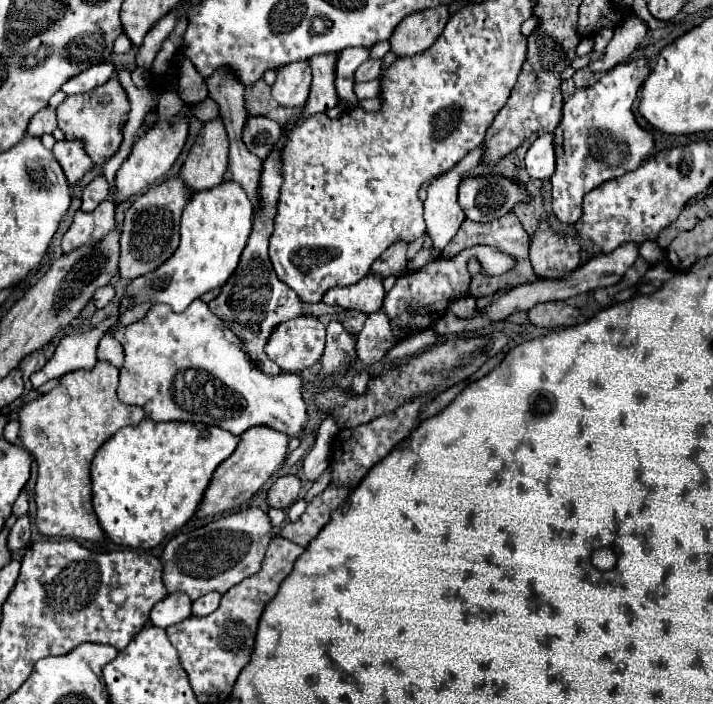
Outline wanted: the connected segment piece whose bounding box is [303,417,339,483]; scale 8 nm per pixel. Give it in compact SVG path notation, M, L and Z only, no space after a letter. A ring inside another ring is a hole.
M329 417L321 423L321 427L317 431L317 437L315 437L315 443L303 459L303 473L311 483L317 481L319 475L329 467L331 445L333 445L333 439L335 439L337 431L339 431L339 427L333 417Z

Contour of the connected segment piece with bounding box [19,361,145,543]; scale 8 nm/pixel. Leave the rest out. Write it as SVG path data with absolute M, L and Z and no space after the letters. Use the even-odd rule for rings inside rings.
M99 361L93 371L71 371L61 377L61 383L51 389L49 393L25 403L19 411L21 431L19 439L23 447L37 459L39 463L39 477L35 485L35 503L37 503L37 519L35 525L41 535L55 537L55 539L83 539L83 541L103 541L105 533L99 527L97 515L91 505L91 461L97 449L113 437L121 427L139 425L145 417L141 407L125 405L117 399L117 381L119 369Z

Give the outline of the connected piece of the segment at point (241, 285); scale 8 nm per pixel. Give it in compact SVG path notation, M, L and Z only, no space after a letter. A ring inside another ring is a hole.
M283 141L279 145L275 145L275 151L271 157L267 157L263 161L263 177L261 177L261 215L253 221L253 231L249 237L249 243L241 255L241 261L233 273L233 277L229 277L229 281L223 285L223 291L217 299L213 299L209 303L209 309L233 331L237 333L237 337L241 341L249 341L247 353L253 359L253 363L257 365L257 369L265 375L279 375L281 369L269 361L269 357L265 357L263 345L273 329L273 325L277 325L277 321L287 321L289 317L297 317L303 311L303 305L299 301L299 297L293 293L293 289L285 287L277 275L273 273L273 265L269 261L267 255L267 243L269 243L269 235L273 231L273 217L275 217L275 205L277 205L277 193L281 189L281 175L279 175L279 149L281 149Z

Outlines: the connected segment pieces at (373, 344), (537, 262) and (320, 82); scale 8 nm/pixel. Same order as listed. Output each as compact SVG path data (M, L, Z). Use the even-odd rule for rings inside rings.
M377 311L375 315L369 315L365 321L363 331L357 335L357 355L363 367L371 367L373 363L381 361L387 349L391 349L393 335L389 327L387 315Z
M541 223L531 237L531 265L537 279L561 279L581 265L579 243Z
M327 53L321 57L309 59L312 71L311 91L305 105L305 113L301 115L313 115L313 113L321 113L331 107L337 107L339 97L335 93L335 81L333 81L335 59L337 59L337 53Z

